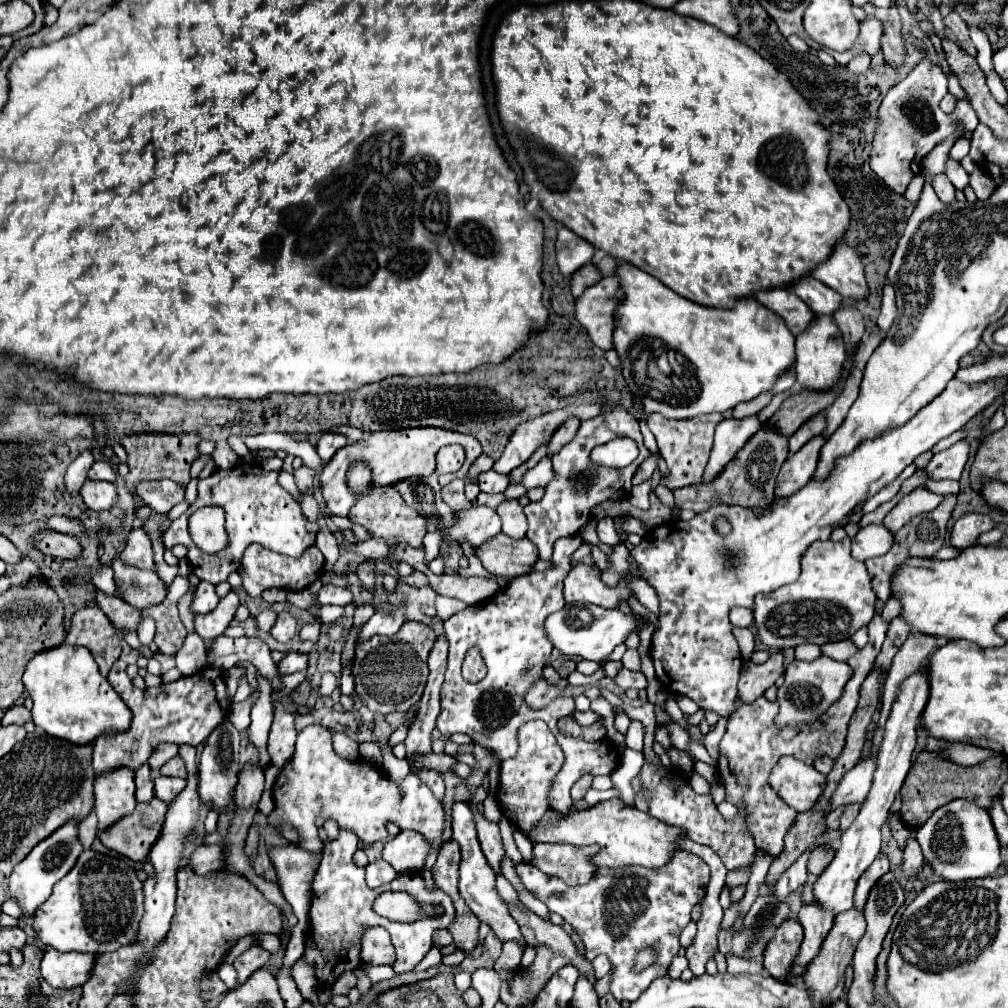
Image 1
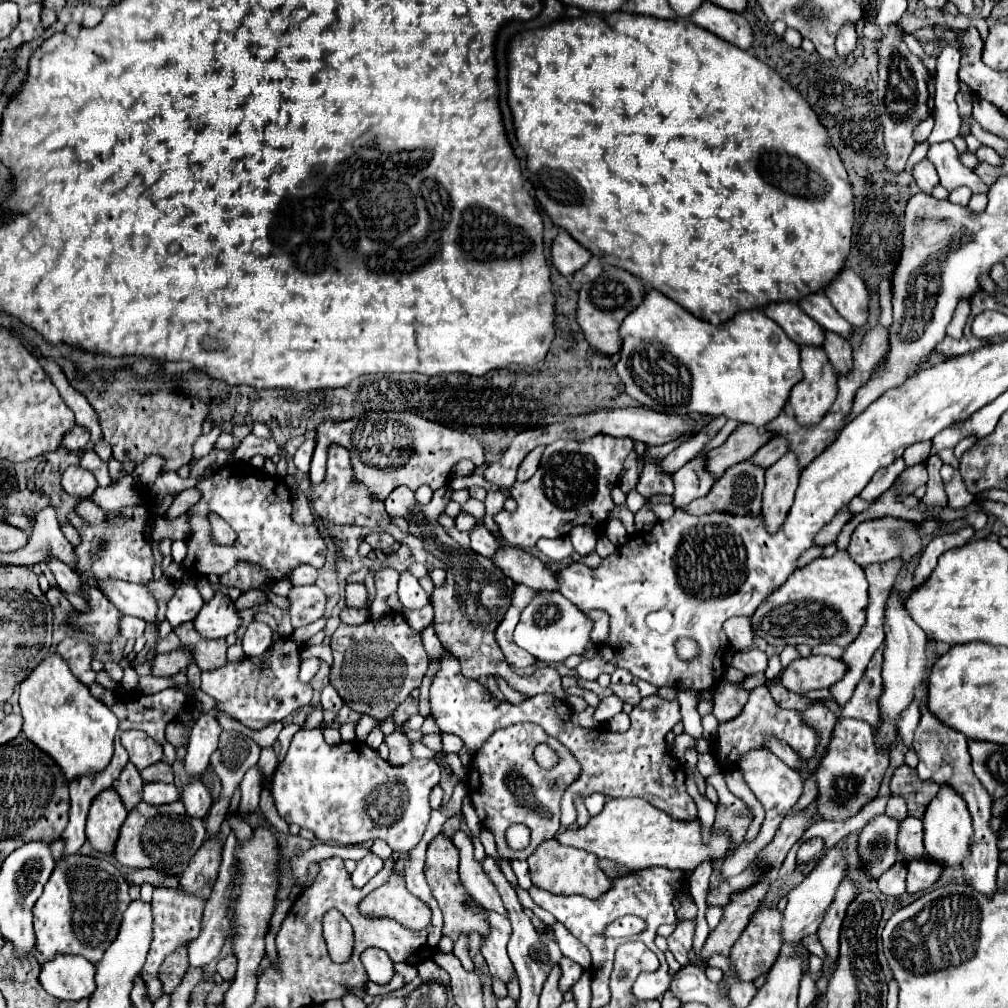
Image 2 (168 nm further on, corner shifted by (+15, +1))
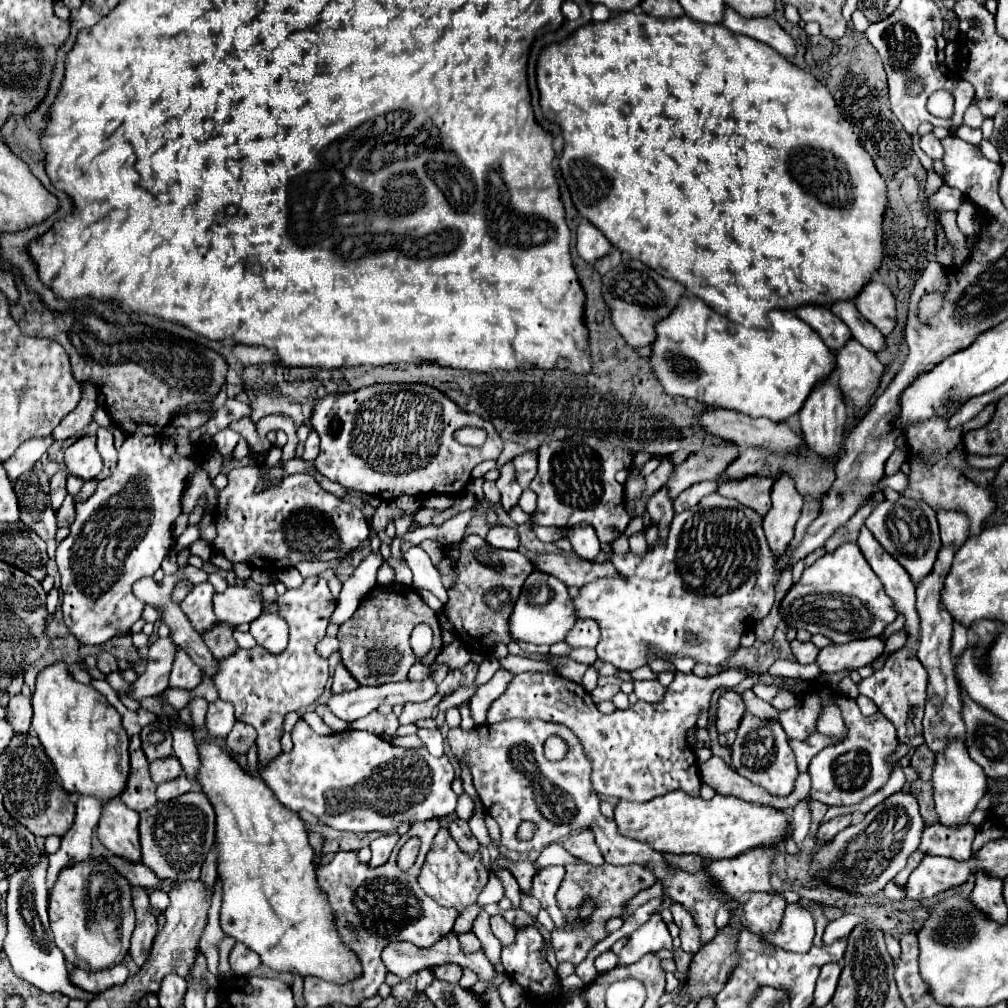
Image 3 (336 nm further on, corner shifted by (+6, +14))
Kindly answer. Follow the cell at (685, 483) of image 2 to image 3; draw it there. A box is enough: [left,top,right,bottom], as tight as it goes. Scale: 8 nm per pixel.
[674,480,720,512]

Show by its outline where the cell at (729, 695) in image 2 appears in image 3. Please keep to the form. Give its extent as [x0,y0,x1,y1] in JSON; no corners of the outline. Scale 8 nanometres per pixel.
[716,690,746,734]

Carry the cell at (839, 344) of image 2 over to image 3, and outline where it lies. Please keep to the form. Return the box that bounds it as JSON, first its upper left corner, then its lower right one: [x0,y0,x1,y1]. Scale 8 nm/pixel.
[836,338,884,408]

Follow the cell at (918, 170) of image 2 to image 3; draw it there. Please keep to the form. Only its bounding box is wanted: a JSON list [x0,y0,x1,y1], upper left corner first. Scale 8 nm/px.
[920,134,944,160]

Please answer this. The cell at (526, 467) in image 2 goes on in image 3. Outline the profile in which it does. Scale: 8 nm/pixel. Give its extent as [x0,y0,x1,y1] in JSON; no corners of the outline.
[514,450,538,490]

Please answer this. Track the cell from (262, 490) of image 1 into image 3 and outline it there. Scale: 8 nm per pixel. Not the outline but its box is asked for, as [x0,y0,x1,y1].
[212,466,370,574]

